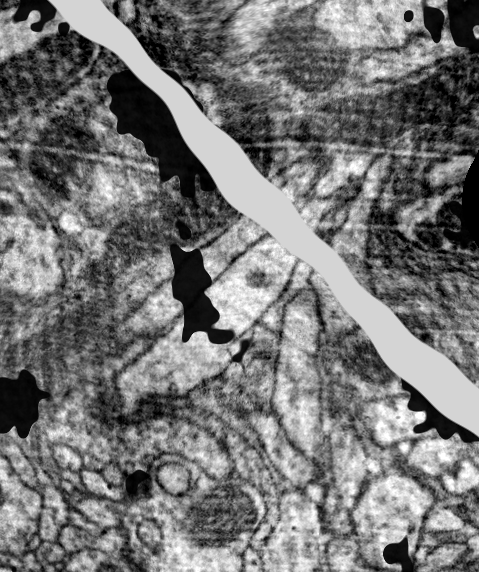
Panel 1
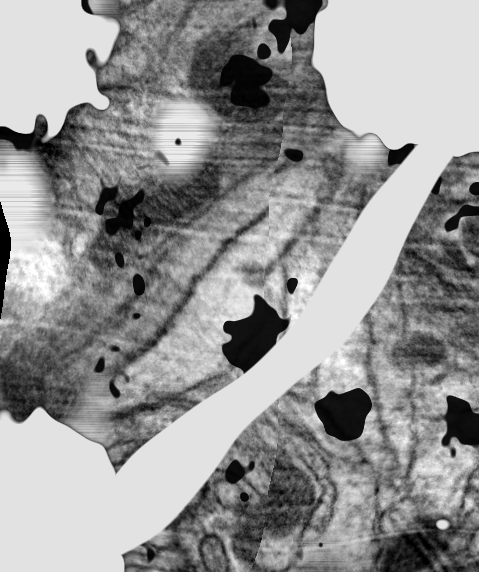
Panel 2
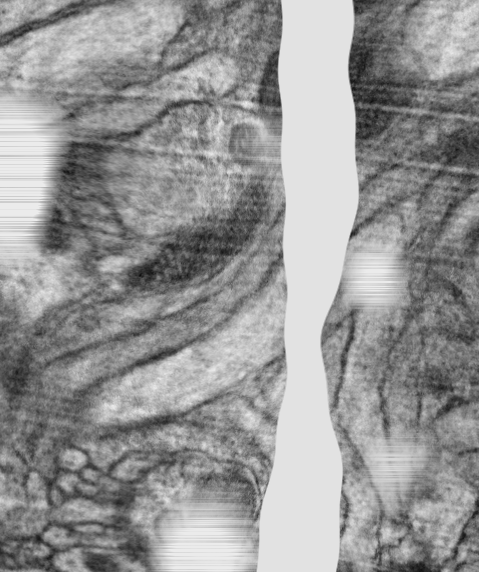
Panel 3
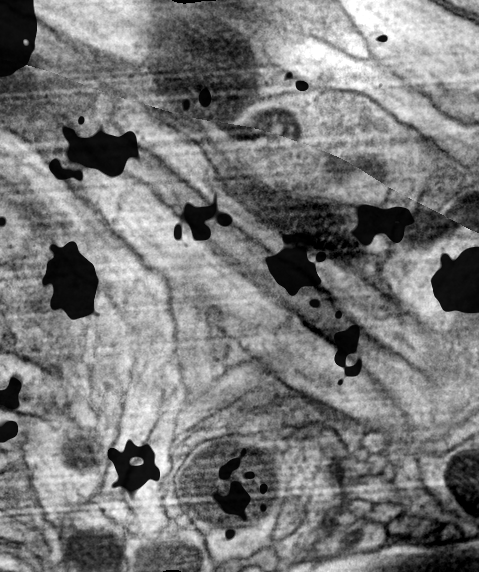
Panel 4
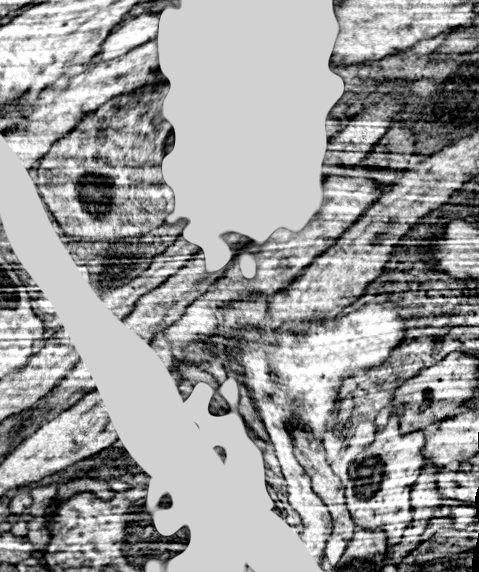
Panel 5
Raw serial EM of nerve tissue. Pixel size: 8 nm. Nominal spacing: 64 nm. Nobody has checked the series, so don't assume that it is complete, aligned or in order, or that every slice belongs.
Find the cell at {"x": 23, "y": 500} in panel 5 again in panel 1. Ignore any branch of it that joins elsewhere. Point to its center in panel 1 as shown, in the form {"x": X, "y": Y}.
{"x": 67, "y": 459}

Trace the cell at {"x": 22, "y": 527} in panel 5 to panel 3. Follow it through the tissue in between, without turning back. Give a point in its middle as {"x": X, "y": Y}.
{"x": 66, "y": 481}

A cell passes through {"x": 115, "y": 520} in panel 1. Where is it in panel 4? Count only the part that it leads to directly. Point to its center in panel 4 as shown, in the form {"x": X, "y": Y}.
{"x": 373, "y": 488}

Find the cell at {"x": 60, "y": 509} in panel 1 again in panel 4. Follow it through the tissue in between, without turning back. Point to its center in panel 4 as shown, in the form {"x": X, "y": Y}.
{"x": 415, "y": 500}

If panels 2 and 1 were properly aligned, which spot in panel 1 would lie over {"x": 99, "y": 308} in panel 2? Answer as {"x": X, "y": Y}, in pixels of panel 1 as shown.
{"x": 95, "y": 316}

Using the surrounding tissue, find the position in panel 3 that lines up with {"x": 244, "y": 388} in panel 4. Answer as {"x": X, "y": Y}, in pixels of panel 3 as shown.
{"x": 228, "y": 418}

